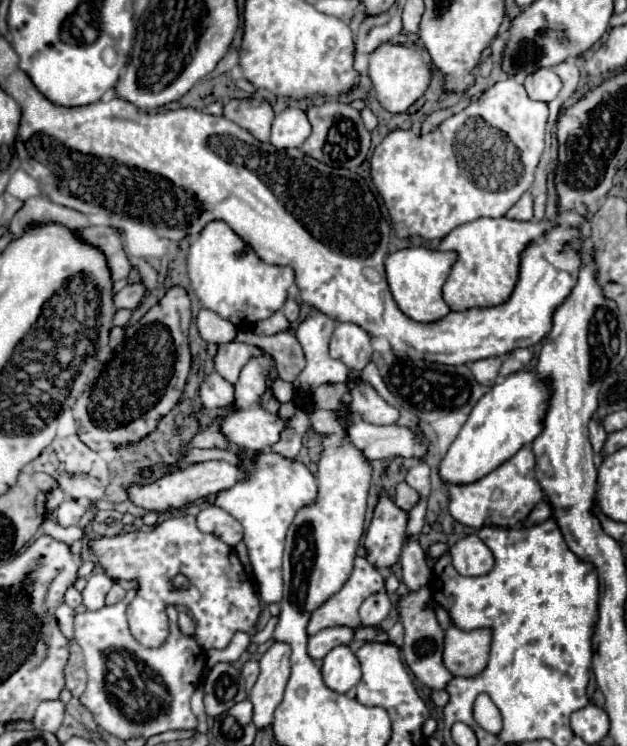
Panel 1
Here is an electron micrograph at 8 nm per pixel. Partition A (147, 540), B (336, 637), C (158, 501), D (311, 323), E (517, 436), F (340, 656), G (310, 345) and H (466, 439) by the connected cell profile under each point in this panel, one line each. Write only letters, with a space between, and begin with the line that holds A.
A
B
C
D G
E H
F

